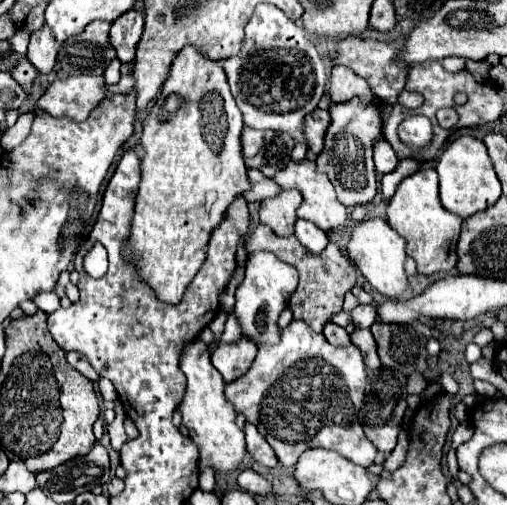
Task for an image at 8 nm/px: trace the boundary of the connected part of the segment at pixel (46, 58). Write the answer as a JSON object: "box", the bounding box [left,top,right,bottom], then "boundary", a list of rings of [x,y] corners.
{"box":[27,27,57,73],"boundary":[[[41,27],[31,35],[27,59],[35,65],[39,73],[49,73],[55,67],[57,43],[53,39],[53,33],[47,27]]]}

